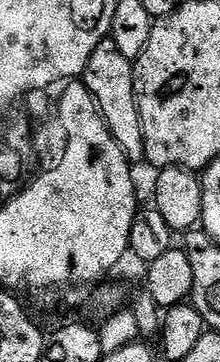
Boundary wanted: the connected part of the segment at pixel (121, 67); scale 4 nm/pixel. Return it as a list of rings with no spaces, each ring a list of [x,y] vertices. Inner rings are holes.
[[[108,39],[97,43],[97,51],[89,55],[89,63],[81,80],[89,95],[93,95],[103,122],[109,127],[113,139],[119,144],[128,161],[142,162],[145,158],[145,131],[141,127],[141,115],[135,98],[134,64],[129,59],[125,59],[121,51],[117,51],[117,43]]]

